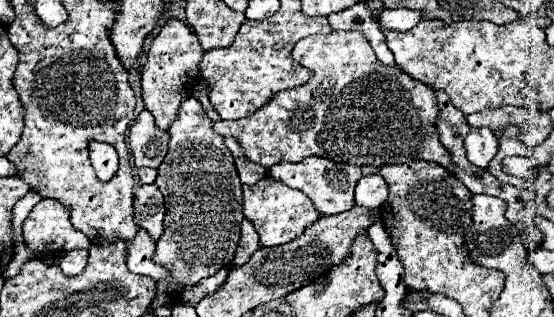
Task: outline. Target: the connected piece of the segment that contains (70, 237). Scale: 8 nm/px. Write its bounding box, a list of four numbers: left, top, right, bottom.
[22,198,90,258]

